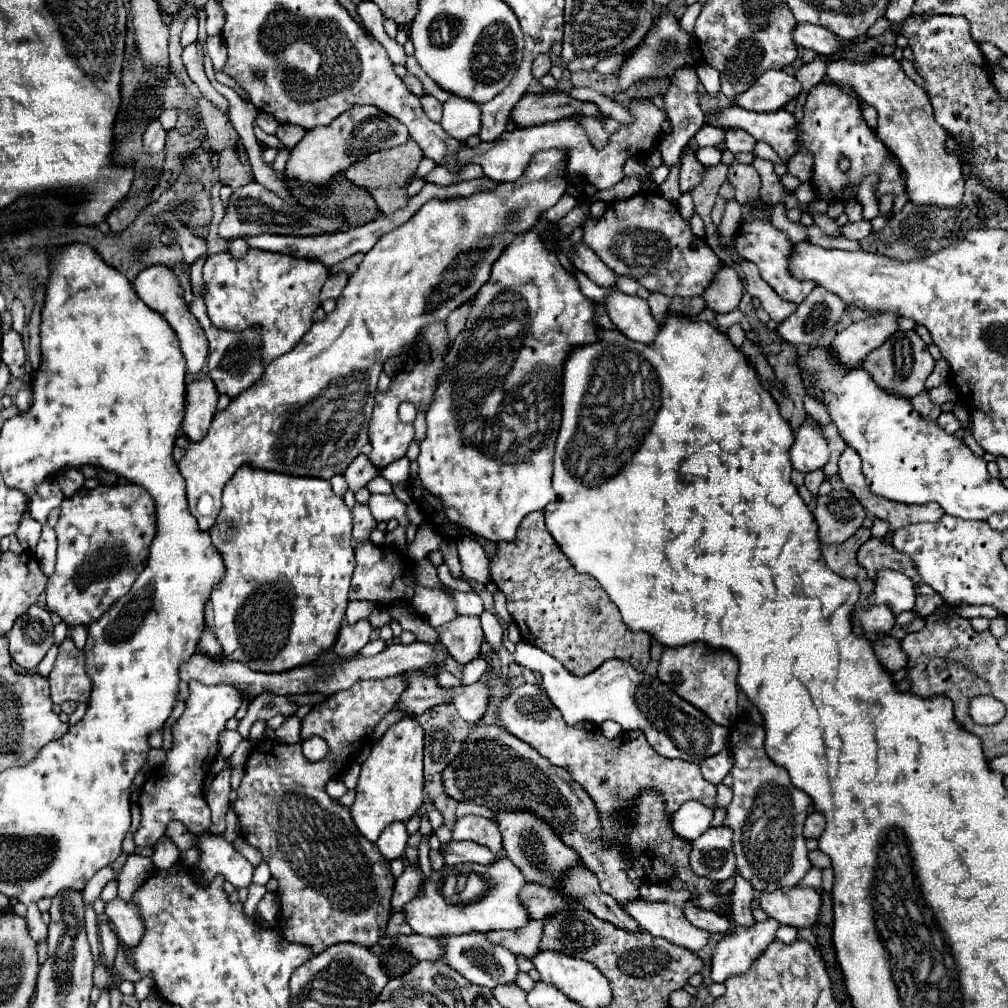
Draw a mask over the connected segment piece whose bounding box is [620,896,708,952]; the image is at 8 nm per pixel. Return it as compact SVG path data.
M644 896L620 904L642 930L652 936L666 938L676 946L684 946L688 950L700 950L708 942L708 932L692 926L678 906L670 906L664 902L652 904Z

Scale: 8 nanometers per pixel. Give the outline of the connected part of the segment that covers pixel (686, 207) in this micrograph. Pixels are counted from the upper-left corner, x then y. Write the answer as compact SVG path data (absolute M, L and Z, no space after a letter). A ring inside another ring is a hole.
M682 194L682 196L680 196L680 200L678 200L678 210L680 210L680 214L682 214L686 220L692 218L692 214L694 214L694 204L692 204L690 194Z

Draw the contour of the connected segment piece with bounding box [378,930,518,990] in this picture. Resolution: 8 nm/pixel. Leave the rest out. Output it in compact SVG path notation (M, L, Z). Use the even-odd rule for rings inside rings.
M468 932L468 934L446 934L446 936L398 936L396 940L390 938L382 938L378 942L382 948L392 948L398 946L402 950L408 950L416 960L444 960L448 966L452 966L452 970L456 970L458 974L462 974L468 982L476 984L476 986L486 986L486 988L496 988L500 984L514 984L516 982L516 974L518 974L518 964L516 964L516 956L506 950L504 946L494 946L484 932Z

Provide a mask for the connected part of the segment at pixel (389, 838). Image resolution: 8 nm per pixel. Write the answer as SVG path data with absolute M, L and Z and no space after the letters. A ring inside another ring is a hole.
M396 822L396 824L388 826L388 828L380 834L376 846L380 848L382 856L392 862L392 860L396 860L396 858L402 858L404 848L406 848L406 840L408 840L406 826L404 826L402 822Z

